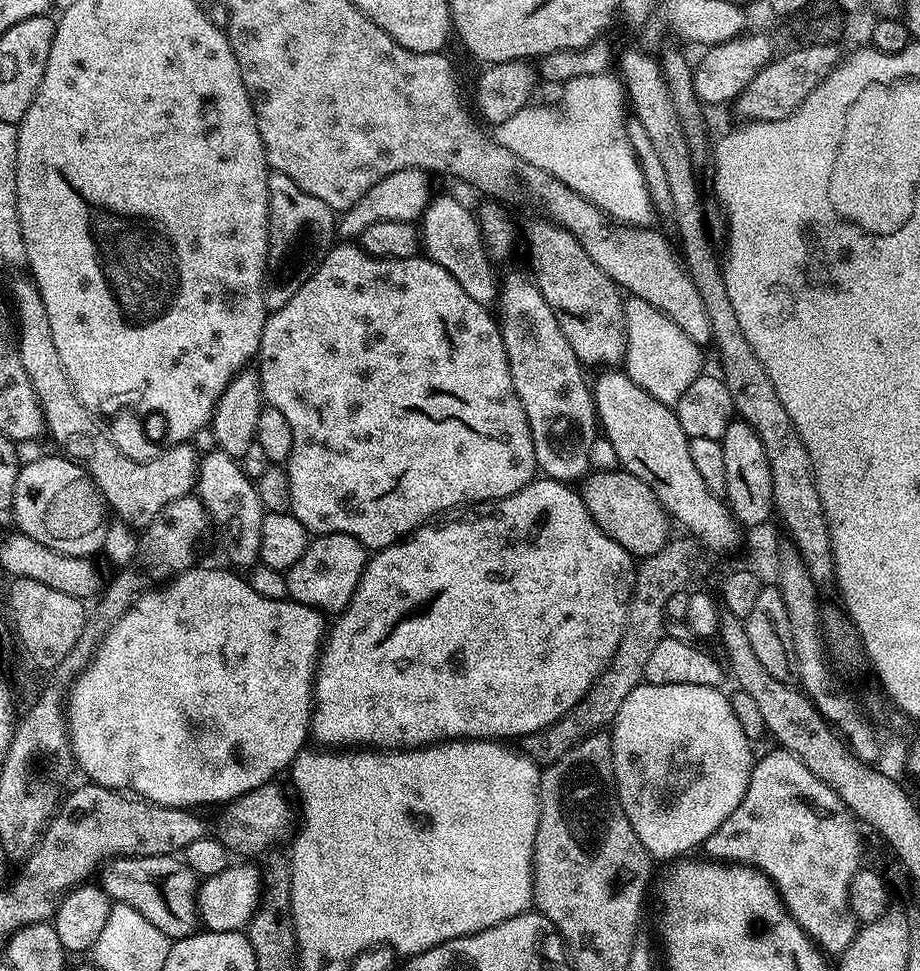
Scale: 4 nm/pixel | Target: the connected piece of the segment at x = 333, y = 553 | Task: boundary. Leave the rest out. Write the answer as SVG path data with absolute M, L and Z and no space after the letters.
M350 534L313 535L302 558L288 568L288 595L296 603L315 608L321 614L339 614L350 602L369 559L369 549Z

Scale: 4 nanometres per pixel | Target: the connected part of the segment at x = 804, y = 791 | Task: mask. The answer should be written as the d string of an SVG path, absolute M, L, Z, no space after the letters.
M777 750L767 755L766 758L753 763L750 782L746 786L746 794L742 798L742 802L738 802L738 810L734 810L734 814L730 814L730 818L726 818L726 822L722 822L722 826L718 826L718 830L703 844L702 848L703 851L708 851L705 853L709 857L717 858L724 862L743 862L759 869L760 872L765 872L772 879L773 884L776 885L777 890L780 892L780 897L784 899L784 905L788 908L788 912L799 922L804 932L812 937L825 953L831 954L833 952L833 954L839 954L847 948L849 942L852 941L858 931L858 921L848 908L848 886L850 878L854 876L857 868L861 867L862 860L860 860L860 844L851 823L853 824L853 821L850 819L849 813L833 788L826 786L814 774L810 774L810 770L806 770L806 766L802 766L802 762L798 762L798 758L794 758L794 754Z

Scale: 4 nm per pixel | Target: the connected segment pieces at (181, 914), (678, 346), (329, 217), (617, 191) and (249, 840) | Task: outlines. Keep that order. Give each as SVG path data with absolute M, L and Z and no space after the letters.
M126 856L111 861L103 872L102 887L110 899L138 910L146 922L158 926L169 940L175 942L192 936L201 927L198 877L183 859L176 856Z
M633 295L625 299L624 331L627 334L624 370L628 377L658 401L674 406L703 371L701 347L668 315Z
M268 174L268 266L264 278L264 306L269 313L282 310L318 270L338 236L338 216L326 202L306 194L286 174Z
M615 75L583 76L563 85L557 104L536 104L518 110L514 118L495 125L494 139L518 158L530 162L536 168L550 173L558 182L566 182L570 190L582 194L594 206L607 212L613 220L644 226L653 219L652 202L643 182L642 170L636 160L630 138L627 137L626 93L624 85Z
M276 782L263 784L238 798L227 801L219 812L220 817L216 820L214 835L228 847L229 853L236 855L237 852L240 855L237 857L240 858L256 858L252 856L282 843L284 839L287 841L298 824L297 809L296 812L292 809L287 794L276 785Z

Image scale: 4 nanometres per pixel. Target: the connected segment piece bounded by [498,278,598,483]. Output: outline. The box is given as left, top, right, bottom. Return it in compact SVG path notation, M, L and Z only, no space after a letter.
M506 280L498 297L499 308L511 381L530 422L537 469L547 479L560 483L579 481L590 471L590 442L598 435L596 402L589 381L584 381L585 369L570 342L566 342L552 307L533 281Z

